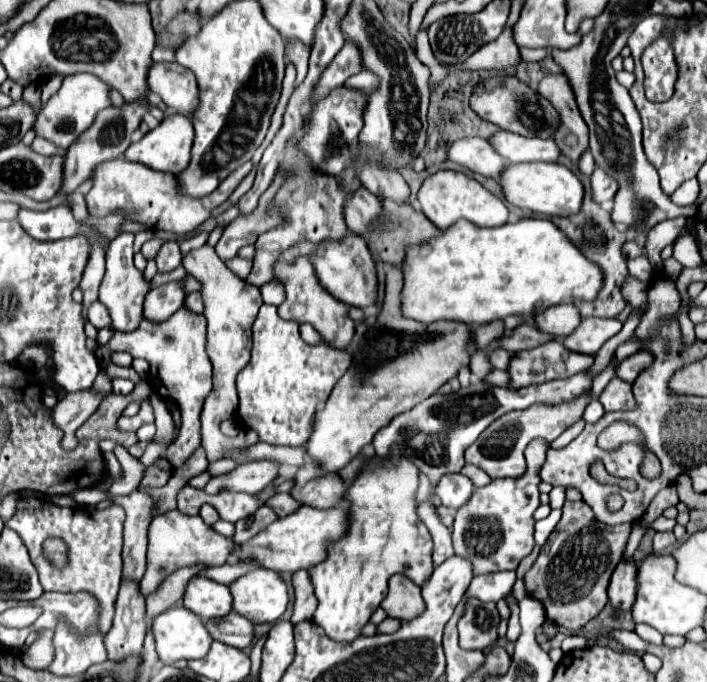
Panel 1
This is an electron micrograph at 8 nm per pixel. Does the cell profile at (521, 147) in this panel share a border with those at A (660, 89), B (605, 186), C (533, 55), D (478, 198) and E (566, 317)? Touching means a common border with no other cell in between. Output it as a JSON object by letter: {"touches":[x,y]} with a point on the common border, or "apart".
{"A":"apart","B":"apart","C":"apart","D":"apart","E":"apart"}

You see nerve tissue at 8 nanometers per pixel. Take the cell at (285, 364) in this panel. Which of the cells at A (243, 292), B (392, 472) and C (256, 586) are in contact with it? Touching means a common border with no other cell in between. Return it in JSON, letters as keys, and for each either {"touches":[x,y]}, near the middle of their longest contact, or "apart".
{"A":{"touches":[246,363]},"B":"apart","C":"apart"}

